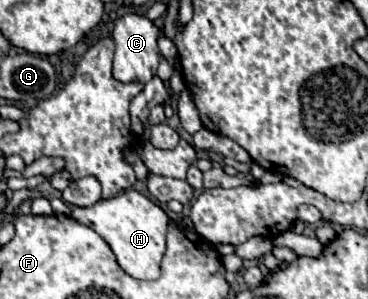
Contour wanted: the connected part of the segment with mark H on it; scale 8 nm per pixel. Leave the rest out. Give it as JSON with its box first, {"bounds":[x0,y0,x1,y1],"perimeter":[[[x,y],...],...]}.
{"bounds":[70,190,170,280],"perimeter":[[[128,190],[110,200],[100,200],[94,206],[74,206],[70,216],[76,222],[98,232],[98,236],[104,238],[104,242],[114,252],[118,266],[132,278],[156,280],[160,276],[160,262],[166,248],[166,226],[170,218],[158,204],[154,204],[136,190]]]}

